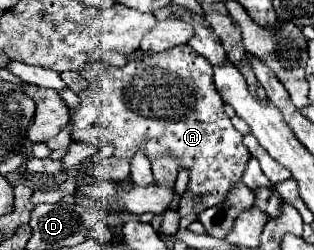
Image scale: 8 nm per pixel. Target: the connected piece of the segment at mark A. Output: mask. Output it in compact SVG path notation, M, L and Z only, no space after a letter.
M179 45L179 47L167 49L165 53L145 53L139 49L129 55L127 65L123 65L123 67L95 62L85 65L77 73L87 81L88 86L77 94L81 101L73 115L75 129L73 129L71 137L73 137L73 141L93 143L97 147L97 151L78 165L68 168L65 171L68 178L62 184L35 191L31 197L34 205L43 202L57 203L66 195L75 192L75 178L80 172L87 173L97 163L105 163L105 161L111 168L119 168L112 167L114 166L111 165L112 162L116 162L116 165L118 162L113 161L112 157L131 161L133 153L139 149L143 149L149 155L149 159L155 159L163 153L173 153L175 157L179 157L181 165L191 171L187 193L201 195L201 201L181 201L181 209L179 209L181 215L201 213L207 207L221 205L221 201L225 201L227 193L231 191L231 185L241 179L251 153L243 145L243 135L233 127L231 119L223 113L221 95L217 93L217 89L213 85L213 67L209 61L205 61L205 57L201 57L199 53L193 53L193 49L189 49L189 45Z

